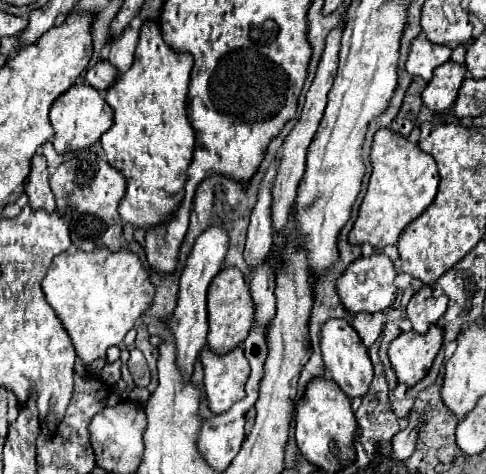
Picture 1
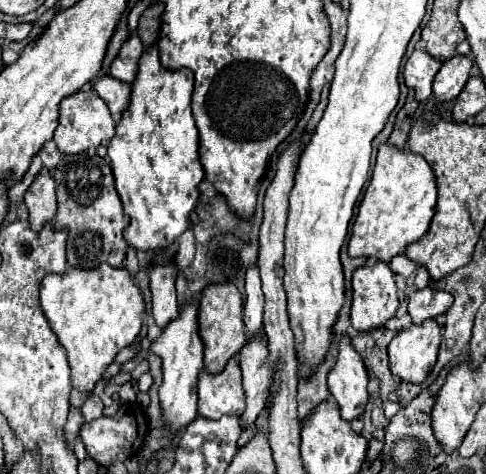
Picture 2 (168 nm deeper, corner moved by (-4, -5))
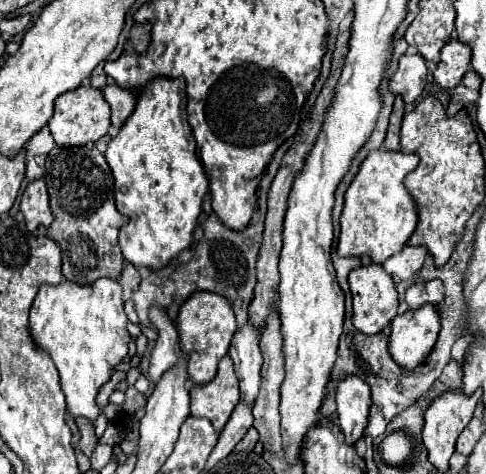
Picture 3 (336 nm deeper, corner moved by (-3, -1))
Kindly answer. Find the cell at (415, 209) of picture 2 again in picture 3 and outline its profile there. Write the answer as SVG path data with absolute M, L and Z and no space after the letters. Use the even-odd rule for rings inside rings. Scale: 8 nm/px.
M383 147L377 151L371 151L363 159L357 175L353 177L353 181L349 183L349 187L345 191L345 205L343 205L343 213L341 213L341 235L339 235L339 243L337 243L339 257L369 255L373 263L383 263L407 245L411 233L417 227L417 209L413 203L413 197L409 197L409 193L403 185L403 179L415 167L417 167L417 157L413 153L403 155L401 151L389 151Z

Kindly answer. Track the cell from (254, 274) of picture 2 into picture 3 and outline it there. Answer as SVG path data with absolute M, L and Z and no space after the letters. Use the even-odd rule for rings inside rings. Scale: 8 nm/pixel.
M247 321L243 329L239 329L231 341L229 357L235 363L235 373L239 379L239 391L241 401L245 401L249 407L255 405L259 385L261 385L261 349L259 349L259 335L255 333L255 327Z

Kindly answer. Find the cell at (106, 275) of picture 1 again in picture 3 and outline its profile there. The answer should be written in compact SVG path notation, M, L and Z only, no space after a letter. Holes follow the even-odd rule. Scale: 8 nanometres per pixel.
M99 279L95 285L71 285L69 281L59 283L59 287L43 285L29 311L29 331L33 343L49 353L59 371L69 413L95 421L101 415L95 397L127 355L131 337L119 281Z

